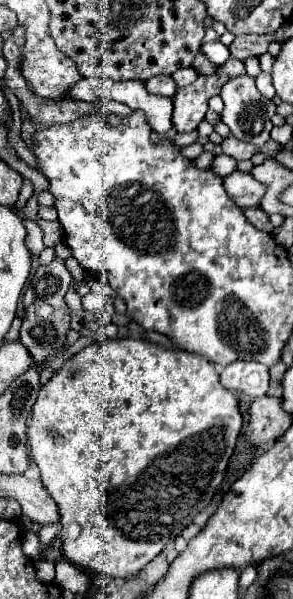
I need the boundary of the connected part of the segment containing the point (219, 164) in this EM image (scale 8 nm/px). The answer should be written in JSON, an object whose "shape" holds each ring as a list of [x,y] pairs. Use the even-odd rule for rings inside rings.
{"shape":[[[214,154],[214,160],[210,164],[212,172],[216,172],[216,176],[228,176],[230,172],[236,170],[236,160],[230,158],[230,156],[224,156],[224,154]]]}

